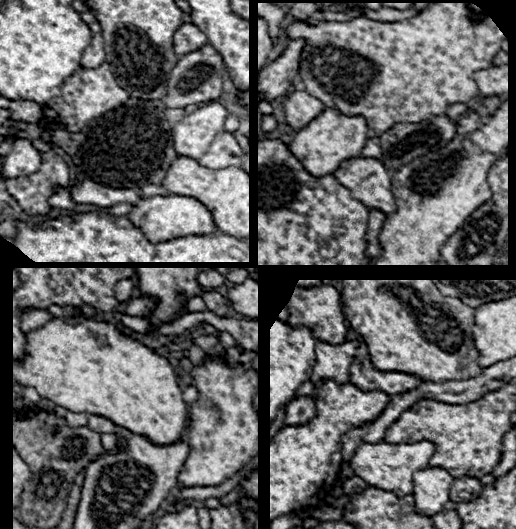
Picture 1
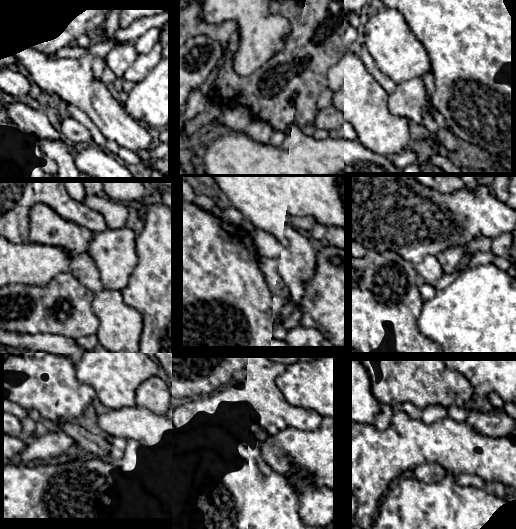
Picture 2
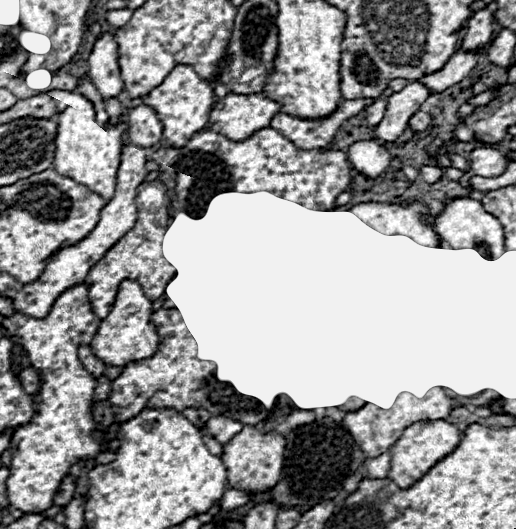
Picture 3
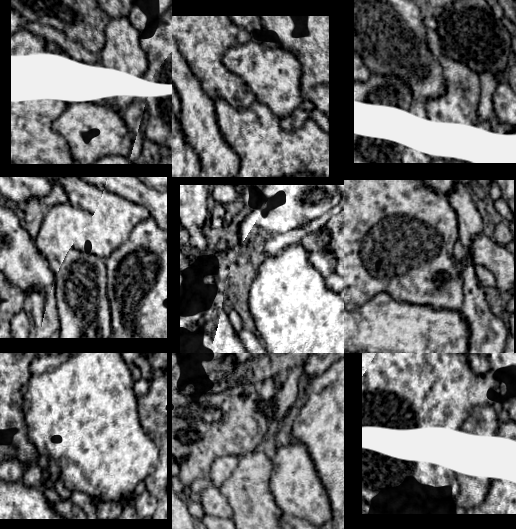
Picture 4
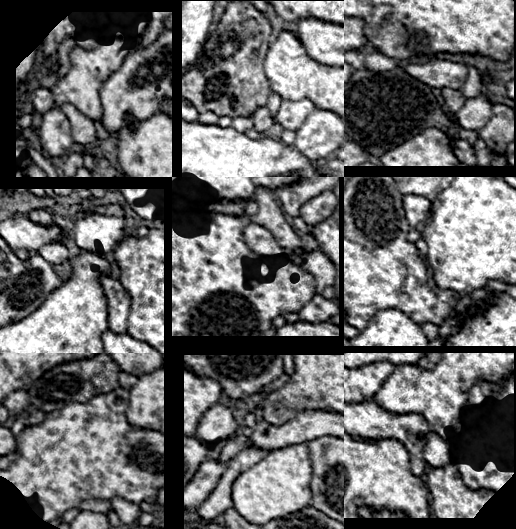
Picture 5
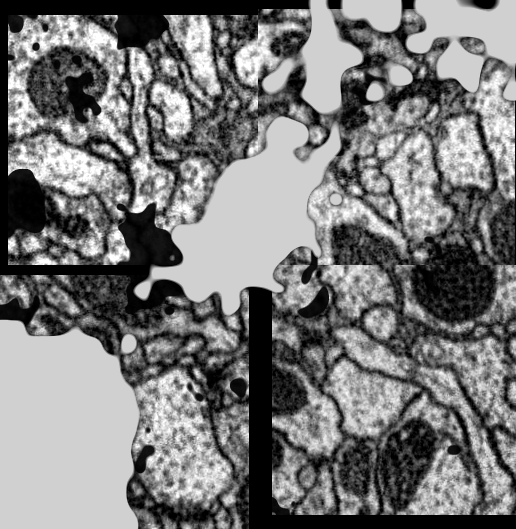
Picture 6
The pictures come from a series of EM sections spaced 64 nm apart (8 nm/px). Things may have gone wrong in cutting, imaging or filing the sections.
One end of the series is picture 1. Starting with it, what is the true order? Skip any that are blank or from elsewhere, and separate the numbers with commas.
1, 5, 3, 4, 6, 2

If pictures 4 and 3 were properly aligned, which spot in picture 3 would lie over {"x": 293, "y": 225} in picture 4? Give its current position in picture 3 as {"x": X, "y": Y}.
{"x": 446, "y": 233}

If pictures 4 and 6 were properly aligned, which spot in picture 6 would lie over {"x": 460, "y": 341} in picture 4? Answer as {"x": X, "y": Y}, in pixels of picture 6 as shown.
{"x": 129, "y": 186}

